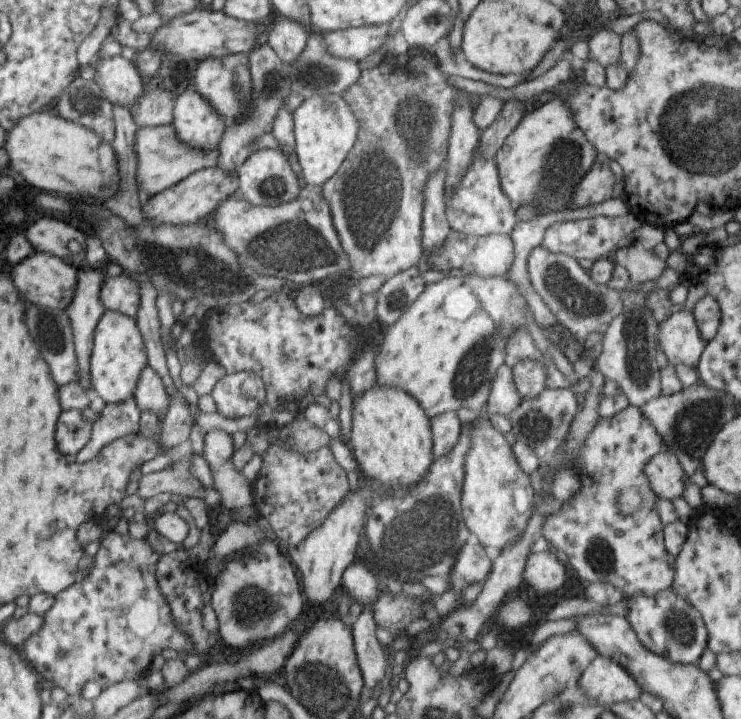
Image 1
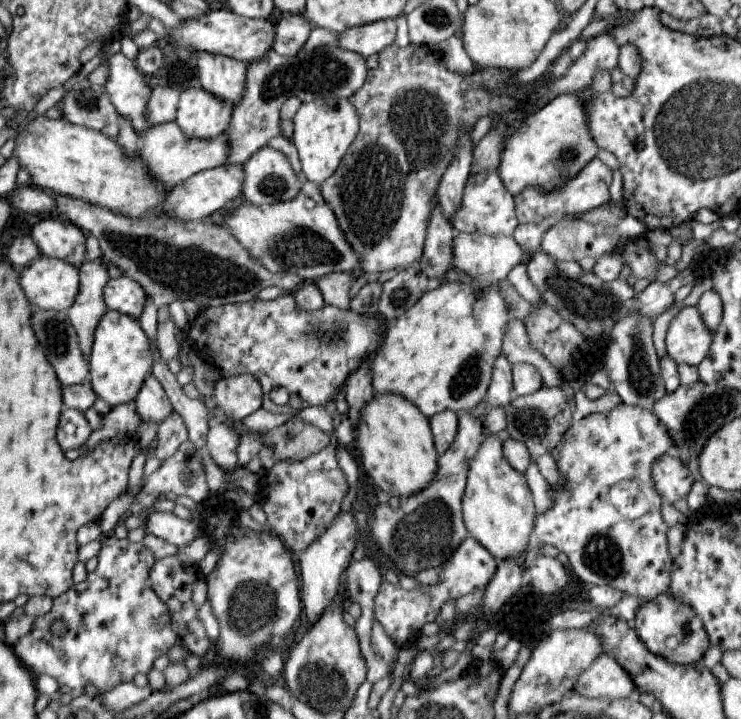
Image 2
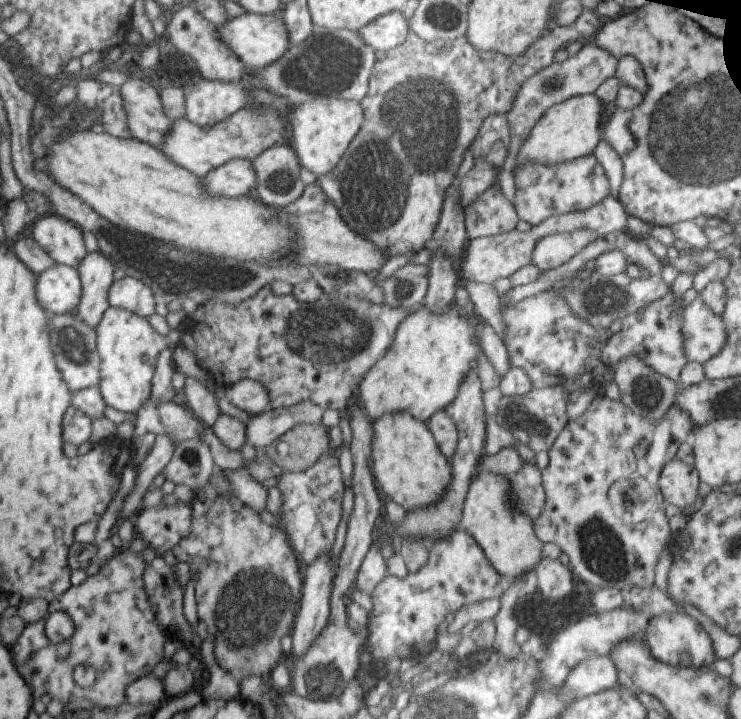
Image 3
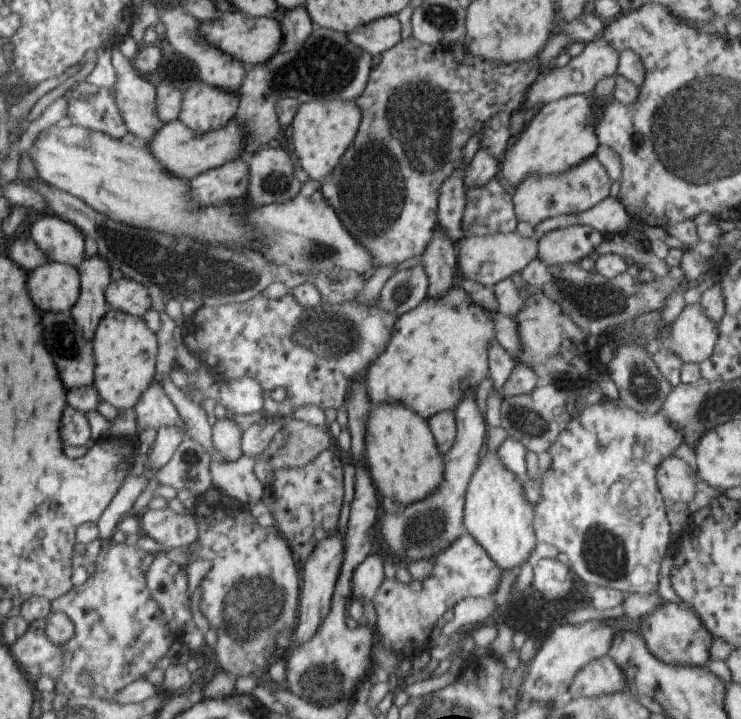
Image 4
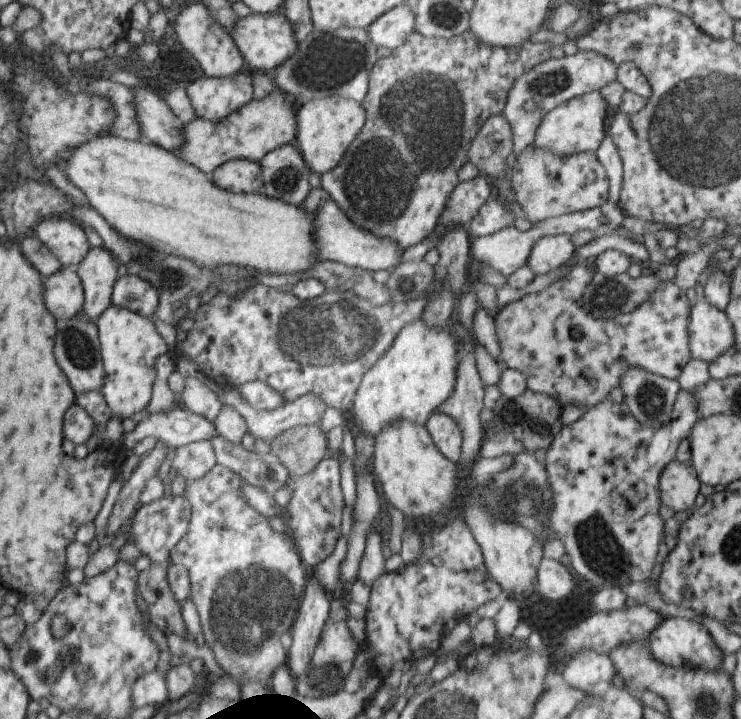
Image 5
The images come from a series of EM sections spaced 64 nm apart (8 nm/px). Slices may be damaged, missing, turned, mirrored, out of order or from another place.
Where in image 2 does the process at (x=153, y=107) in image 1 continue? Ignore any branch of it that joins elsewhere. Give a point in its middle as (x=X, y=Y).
(x=163, y=106)

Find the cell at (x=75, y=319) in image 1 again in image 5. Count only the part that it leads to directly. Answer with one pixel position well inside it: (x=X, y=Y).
(x=98, y=271)

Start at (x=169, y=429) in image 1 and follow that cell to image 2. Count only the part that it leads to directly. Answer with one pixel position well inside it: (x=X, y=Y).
(x=173, y=433)

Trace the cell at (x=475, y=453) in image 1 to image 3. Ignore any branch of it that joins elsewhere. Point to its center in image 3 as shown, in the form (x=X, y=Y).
(x=507, y=537)

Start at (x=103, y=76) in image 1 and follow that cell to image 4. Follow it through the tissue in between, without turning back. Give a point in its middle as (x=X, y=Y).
(x=137, y=100)

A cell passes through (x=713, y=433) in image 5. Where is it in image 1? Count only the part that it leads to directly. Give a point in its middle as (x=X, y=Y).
(x=739, y=458)

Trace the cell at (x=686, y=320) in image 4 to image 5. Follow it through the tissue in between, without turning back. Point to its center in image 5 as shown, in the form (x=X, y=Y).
(x=711, y=333)

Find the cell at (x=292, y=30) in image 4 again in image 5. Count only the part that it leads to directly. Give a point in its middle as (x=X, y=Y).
(x=298, y=13)

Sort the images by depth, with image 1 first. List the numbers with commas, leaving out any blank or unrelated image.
1, 2, 4, 3, 5

